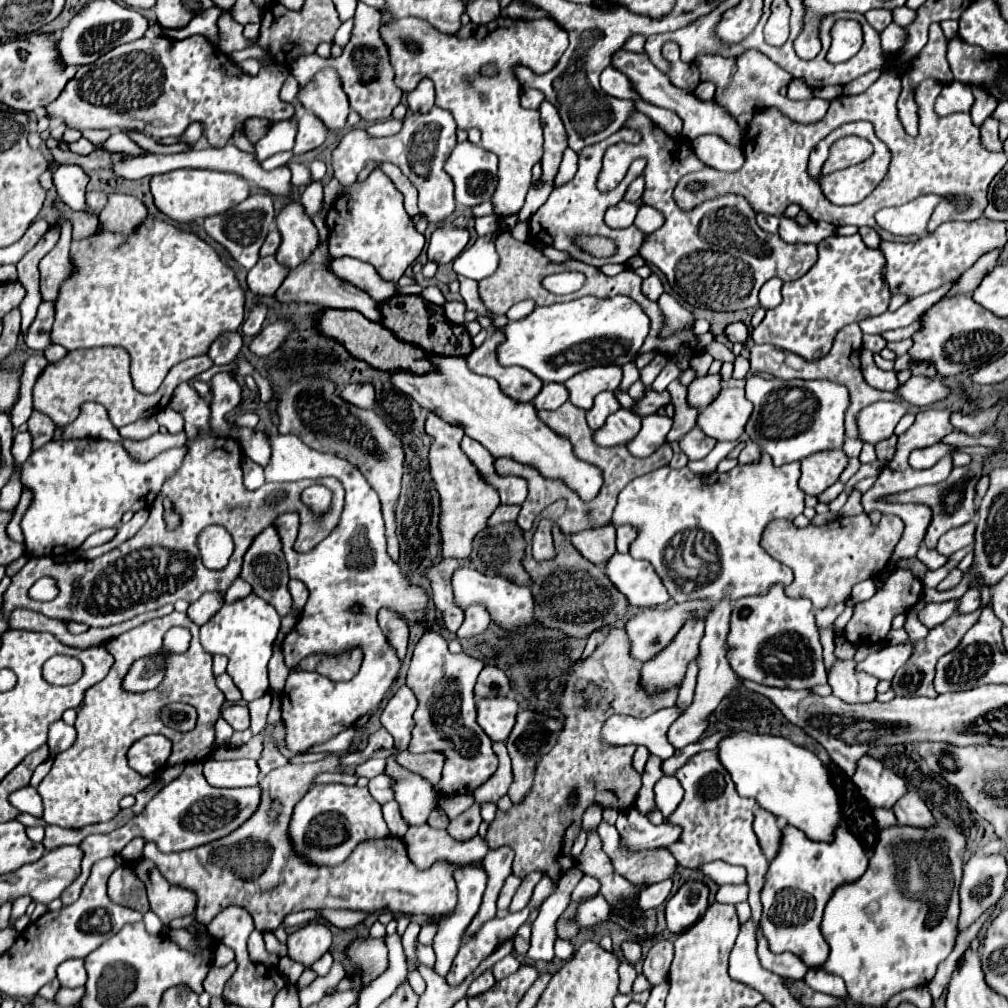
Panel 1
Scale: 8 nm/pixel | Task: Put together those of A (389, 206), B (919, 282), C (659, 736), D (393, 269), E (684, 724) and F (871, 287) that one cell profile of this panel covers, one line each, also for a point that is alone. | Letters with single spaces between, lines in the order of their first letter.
A D
B
C
E
F

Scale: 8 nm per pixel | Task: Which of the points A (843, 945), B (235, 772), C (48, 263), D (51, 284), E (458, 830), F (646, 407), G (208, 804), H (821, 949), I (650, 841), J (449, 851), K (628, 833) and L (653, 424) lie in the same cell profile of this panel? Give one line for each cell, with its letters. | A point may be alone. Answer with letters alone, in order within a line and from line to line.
A
B
C D
E
F
G
H
I K
J
L

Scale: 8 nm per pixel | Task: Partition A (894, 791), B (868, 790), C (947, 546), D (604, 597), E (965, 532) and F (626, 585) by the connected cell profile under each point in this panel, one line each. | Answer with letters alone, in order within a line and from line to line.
A B
C E
D
F

